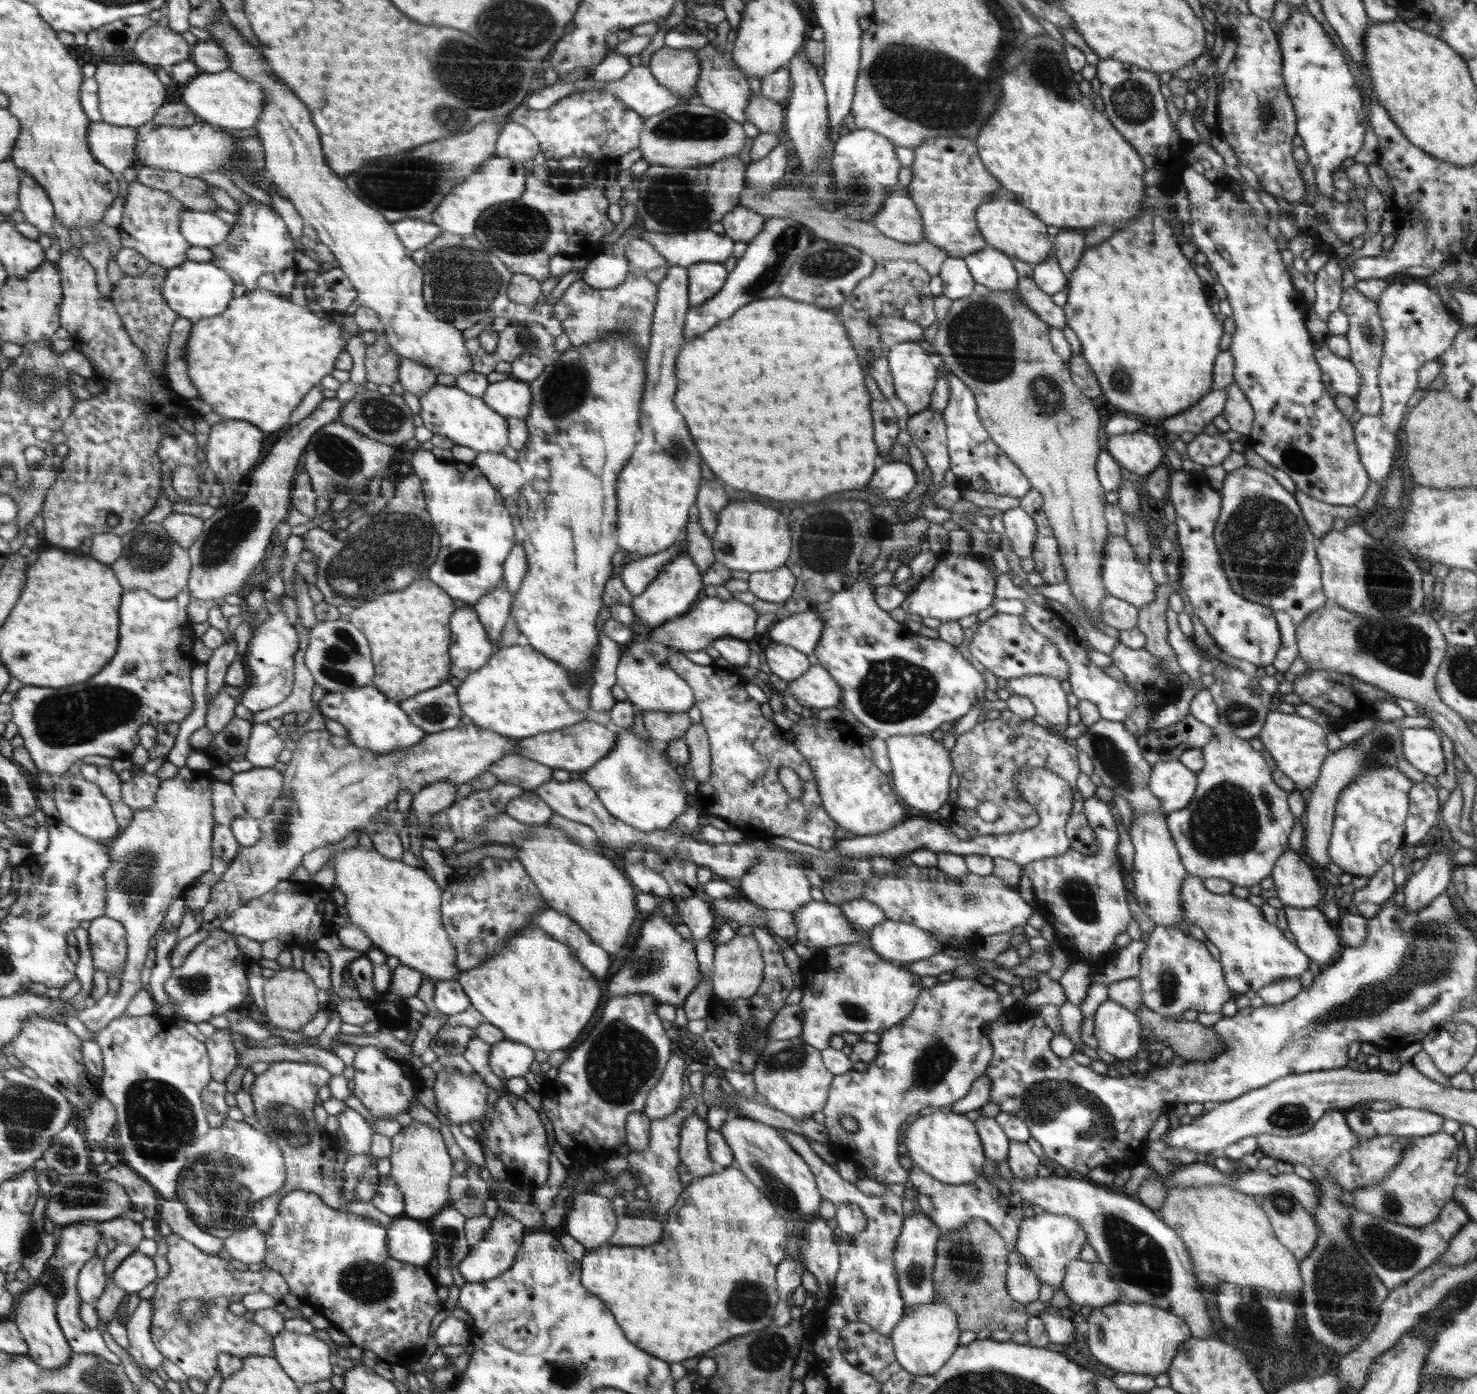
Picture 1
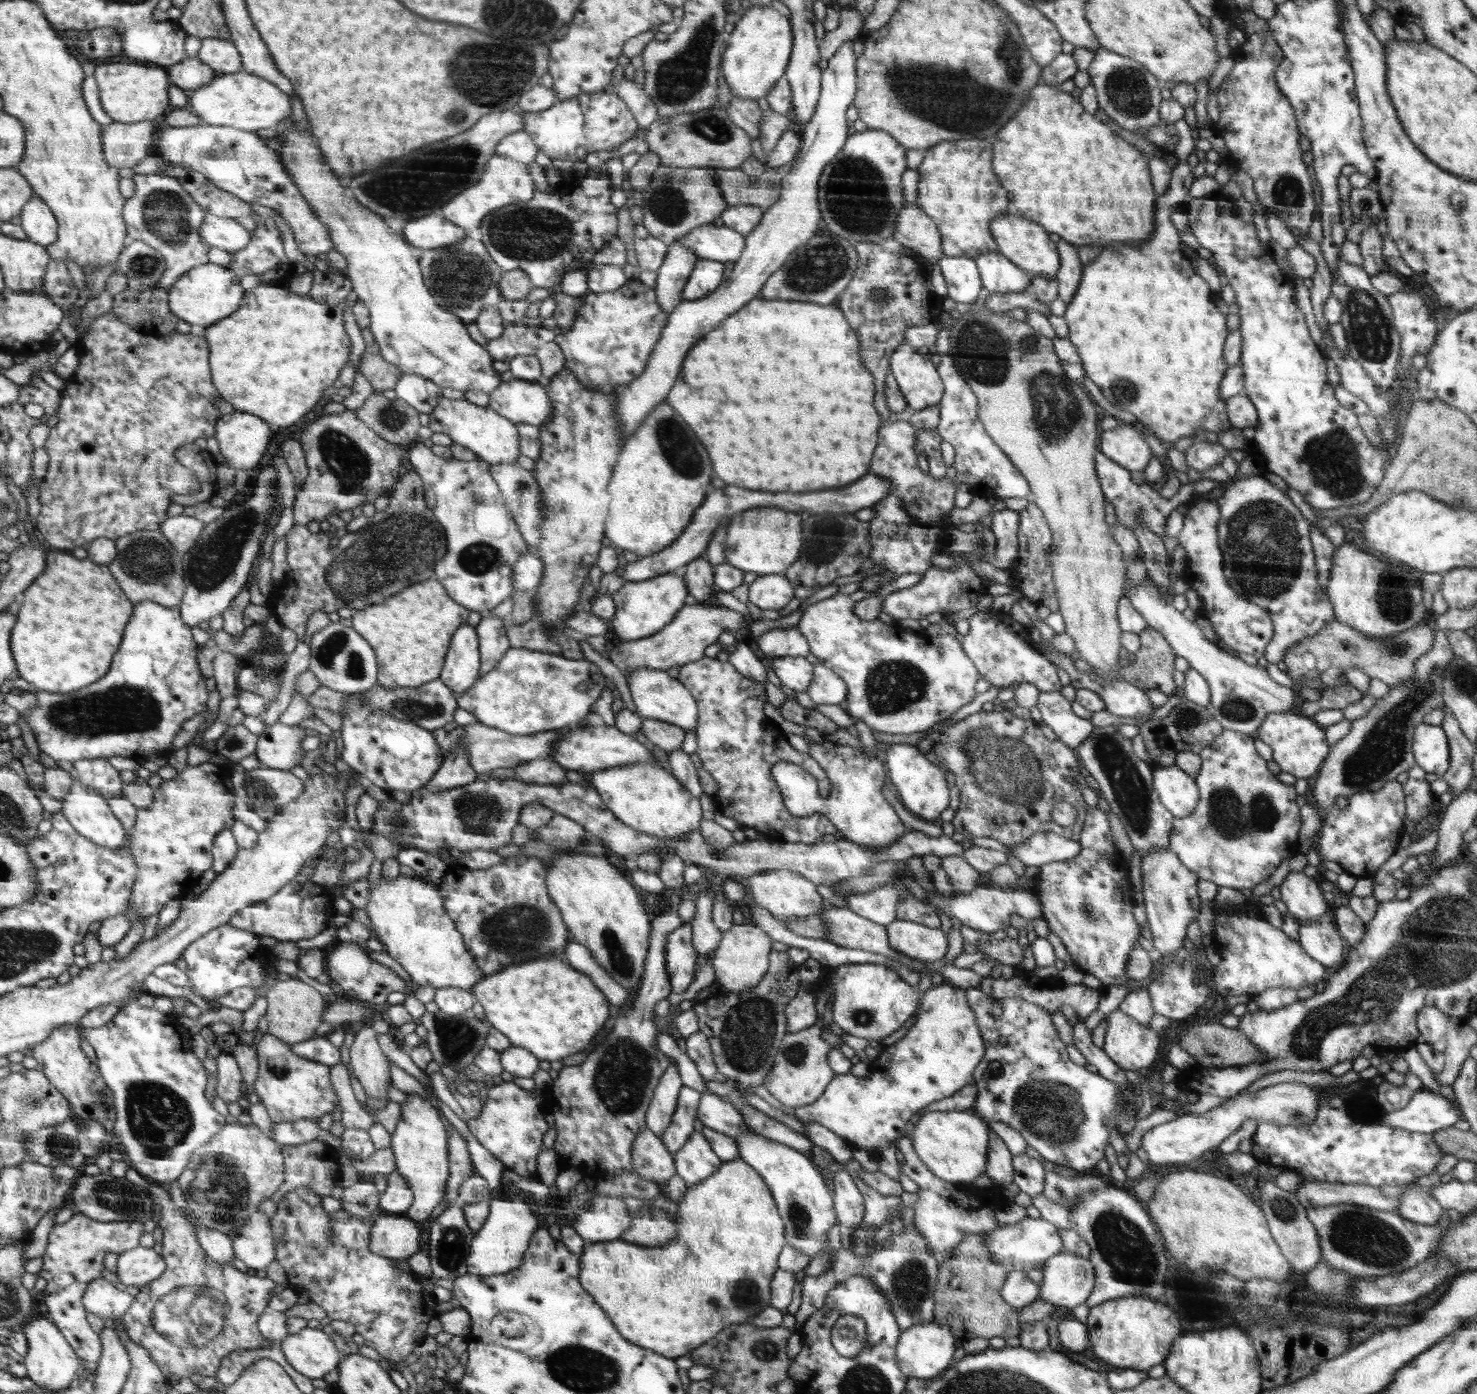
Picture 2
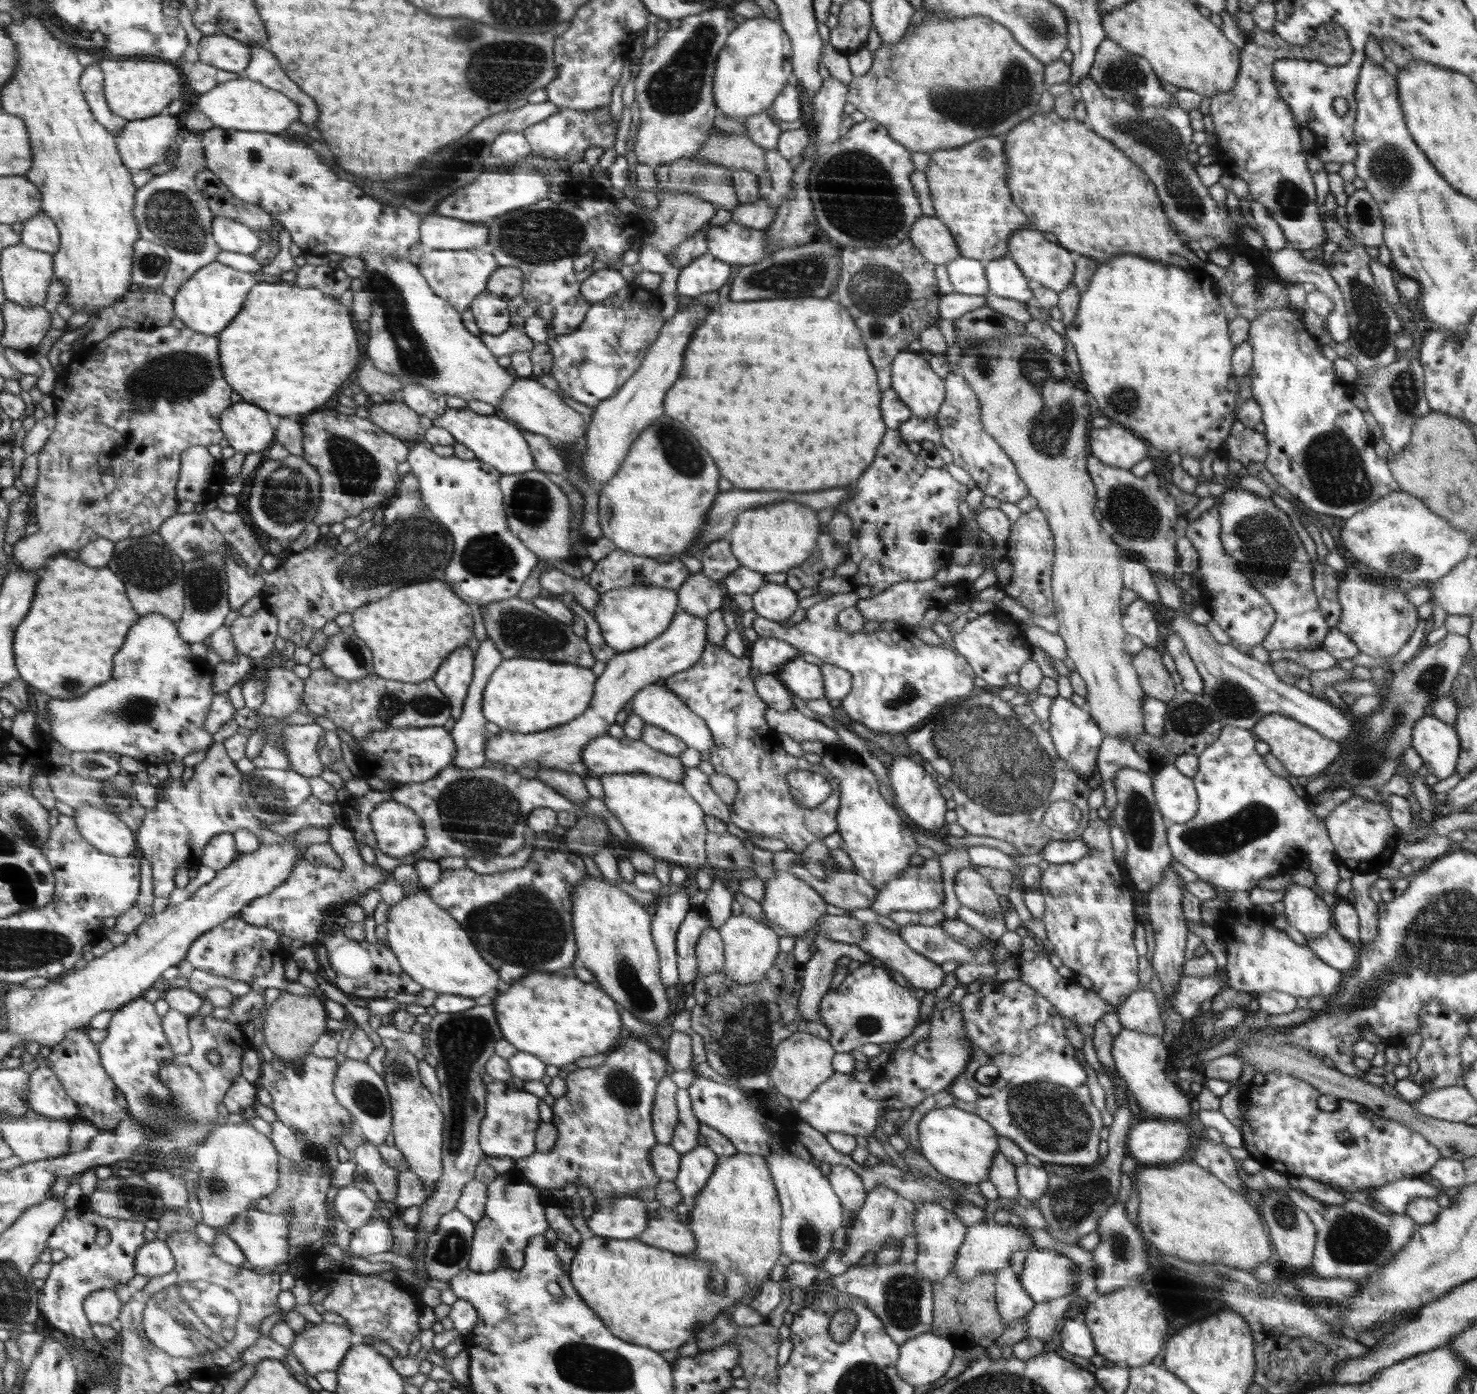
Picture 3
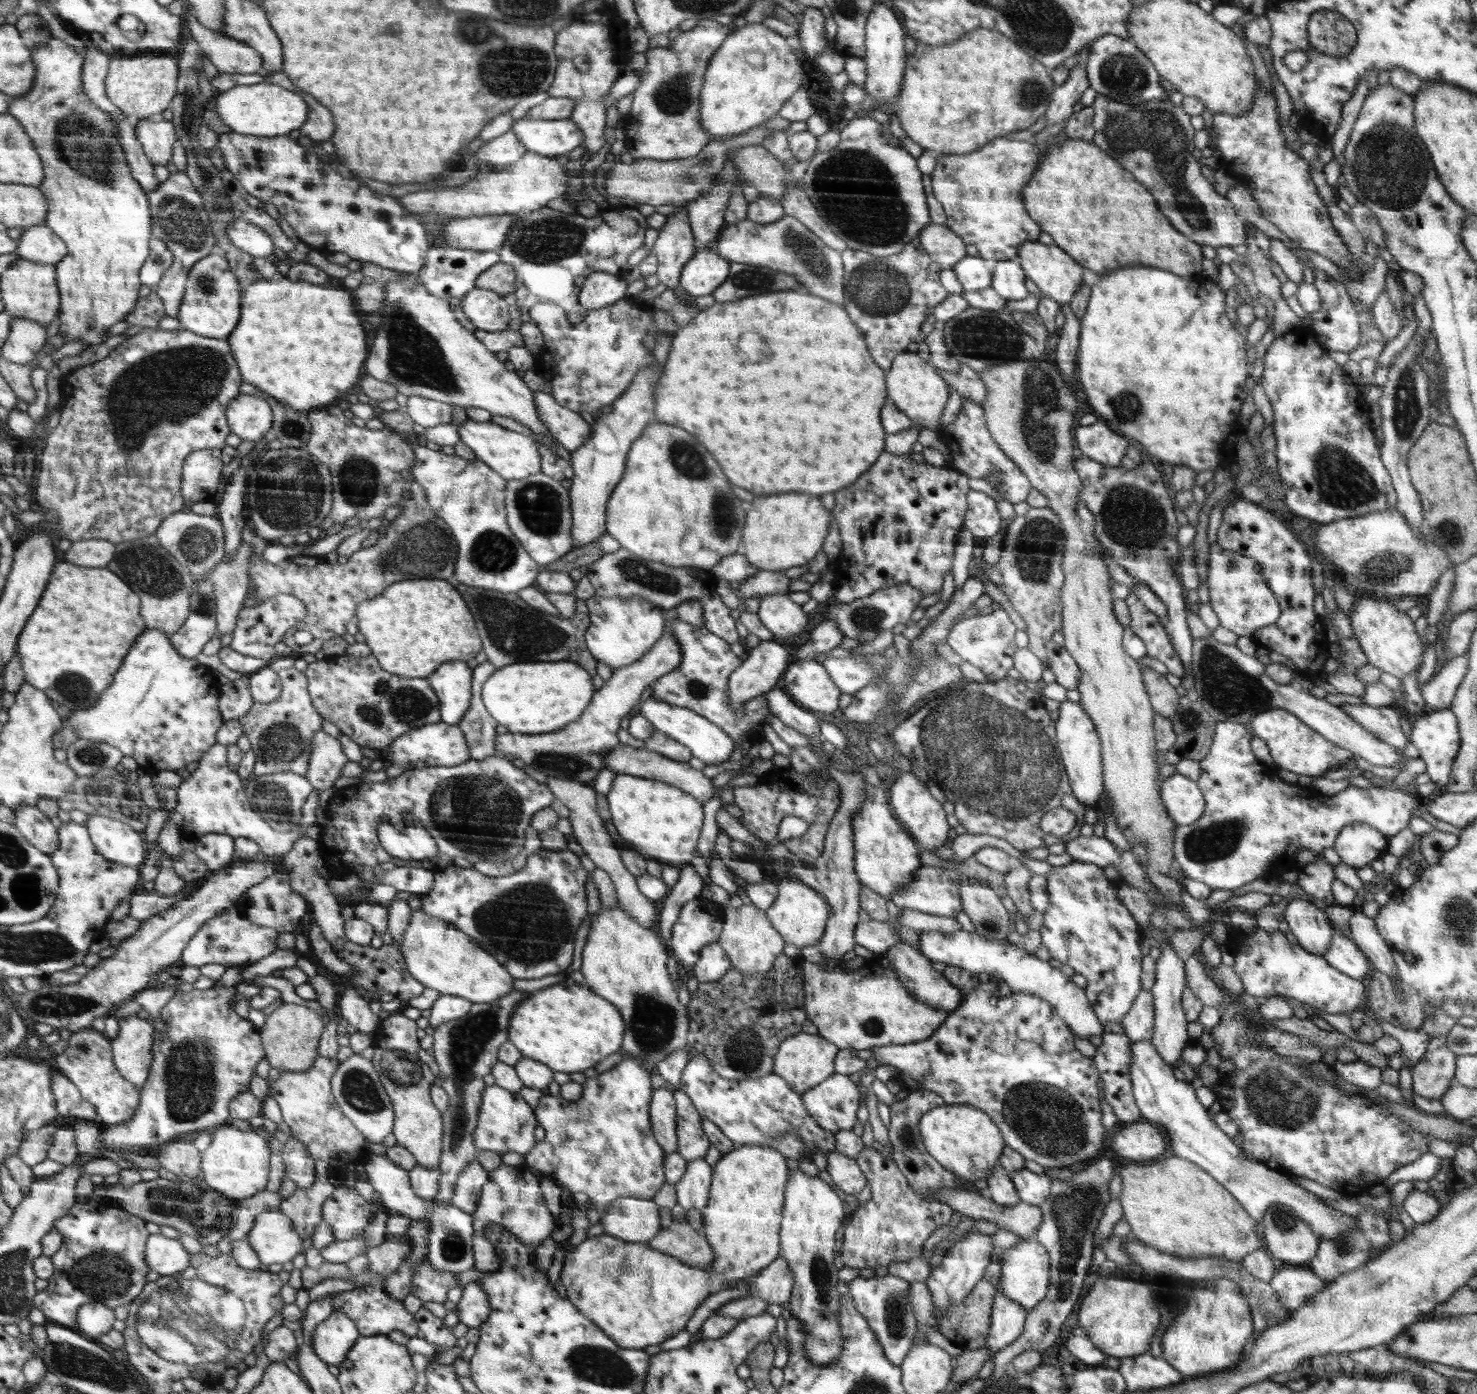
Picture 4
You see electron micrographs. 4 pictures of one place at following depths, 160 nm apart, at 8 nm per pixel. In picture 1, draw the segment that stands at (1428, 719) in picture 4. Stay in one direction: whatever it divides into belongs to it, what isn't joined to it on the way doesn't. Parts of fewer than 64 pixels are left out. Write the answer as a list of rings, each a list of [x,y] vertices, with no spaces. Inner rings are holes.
[[[1431,728],[1401,730],[1402,752],[1406,760],[1424,774],[1436,777],[1444,772],[1446,761],[1440,736]]]

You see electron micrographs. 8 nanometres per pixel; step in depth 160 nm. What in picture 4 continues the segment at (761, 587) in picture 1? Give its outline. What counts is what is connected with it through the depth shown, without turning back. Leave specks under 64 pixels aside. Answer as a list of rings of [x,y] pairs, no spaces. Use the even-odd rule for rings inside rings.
[[[788,593],[768,594],[759,599],[757,615],[762,624],[773,632],[775,639],[802,640],[807,636],[811,623],[802,605],[794,603]]]

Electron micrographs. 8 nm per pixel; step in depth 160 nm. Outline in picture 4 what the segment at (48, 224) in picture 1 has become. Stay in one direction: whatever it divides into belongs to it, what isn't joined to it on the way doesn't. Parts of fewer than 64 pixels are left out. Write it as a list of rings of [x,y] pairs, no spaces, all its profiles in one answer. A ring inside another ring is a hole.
[[[47,225],[25,230],[17,252],[20,257],[38,263],[58,265],[69,254],[69,246]]]

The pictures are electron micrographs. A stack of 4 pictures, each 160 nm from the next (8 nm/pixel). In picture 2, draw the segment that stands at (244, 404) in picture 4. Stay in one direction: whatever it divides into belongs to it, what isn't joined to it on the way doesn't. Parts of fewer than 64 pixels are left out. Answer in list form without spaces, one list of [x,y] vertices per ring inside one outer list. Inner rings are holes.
[[[254,413],[221,415],[215,433],[220,452],[230,467],[250,470],[260,462],[270,442],[270,423]]]

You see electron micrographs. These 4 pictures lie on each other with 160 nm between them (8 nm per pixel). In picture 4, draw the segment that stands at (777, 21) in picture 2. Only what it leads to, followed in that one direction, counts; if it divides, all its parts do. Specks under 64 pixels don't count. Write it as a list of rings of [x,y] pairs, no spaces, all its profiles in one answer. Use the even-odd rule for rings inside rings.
[[[763,23],[736,28],[726,38],[722,52],[710,59],[710,72],[705,72],[706,88],[702,91],[702,128],[710,138],[728,140],[760,124],[773,121],[783,104],[793,98],[802,84],[798,56],[782,38]]]

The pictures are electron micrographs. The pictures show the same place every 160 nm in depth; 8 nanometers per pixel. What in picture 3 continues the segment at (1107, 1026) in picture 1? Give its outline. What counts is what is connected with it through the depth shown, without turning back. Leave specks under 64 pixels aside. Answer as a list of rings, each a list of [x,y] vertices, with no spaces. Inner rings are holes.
[[[1123,1028],[1113,1040],[1112,1056],[1115,1070],[1126,1081],[1129,1092],[1136,1097],[1144,1117],[1194,1122],[1194,1116],[1190,1113],[1191,1098],[1164,1073],[1168,1062],[1168,1048],[1161,1037]]]

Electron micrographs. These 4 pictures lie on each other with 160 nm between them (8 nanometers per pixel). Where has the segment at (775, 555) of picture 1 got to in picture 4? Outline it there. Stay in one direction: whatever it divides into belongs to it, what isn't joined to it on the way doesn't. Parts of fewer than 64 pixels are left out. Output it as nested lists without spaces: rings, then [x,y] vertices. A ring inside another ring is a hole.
[[[804,492],[774,494],[752,502],[750,520],[746,520],[742,547],[737,554],[744,555],[759,569],[789,573],[792,568],[813,560],[822,550],[830,528],[830,514],[816,496]]]

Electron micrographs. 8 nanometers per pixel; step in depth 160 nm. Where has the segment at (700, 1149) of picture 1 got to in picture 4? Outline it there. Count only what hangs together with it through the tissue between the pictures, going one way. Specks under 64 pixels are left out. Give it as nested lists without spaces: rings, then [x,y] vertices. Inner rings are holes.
[[[704,1160],[688,1163],[682,1179],[675,1185],[677,1204],[685,1211],[695,1208],[704,1210],[709,1203],[713,1168]]]

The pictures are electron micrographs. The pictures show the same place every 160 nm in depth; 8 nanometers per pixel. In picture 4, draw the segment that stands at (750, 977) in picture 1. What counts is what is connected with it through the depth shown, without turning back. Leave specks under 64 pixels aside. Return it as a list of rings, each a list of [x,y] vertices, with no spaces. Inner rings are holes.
[[[730,904],[723,911],[723,927],[717,943],[724,949],[730,960],[731,968],[738,969],[742,974],[758,975],[764,974],[774,965],[776,958],[782,954],[784,941],[780,938],[780,933],[773,927],[766,912],[753,904],[743,904],[738,908],[731,907]]]

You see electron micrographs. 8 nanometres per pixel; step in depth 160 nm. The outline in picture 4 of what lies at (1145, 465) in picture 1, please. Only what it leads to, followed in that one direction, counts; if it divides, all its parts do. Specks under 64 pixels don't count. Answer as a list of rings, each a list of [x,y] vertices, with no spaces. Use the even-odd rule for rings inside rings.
[[[1102,420],[1088,426],[1080,424],[1073,435],[1078,455],[1110,467],[1120,466],[1128,445],[1133,441],[1110,430]]]

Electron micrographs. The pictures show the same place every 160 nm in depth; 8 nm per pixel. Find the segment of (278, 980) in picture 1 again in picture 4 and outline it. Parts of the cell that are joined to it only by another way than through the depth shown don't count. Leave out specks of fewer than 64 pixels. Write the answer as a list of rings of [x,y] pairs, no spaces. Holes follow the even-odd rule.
[[[283,1003],[265,1019],[261,1029],[262,1042],[266,1049],[266,1060],[279,1072],[302,1072],[313,1066],[318,1056],[318,1042],[324,1030],[322,1017],[308,1007],[294,1003]]]

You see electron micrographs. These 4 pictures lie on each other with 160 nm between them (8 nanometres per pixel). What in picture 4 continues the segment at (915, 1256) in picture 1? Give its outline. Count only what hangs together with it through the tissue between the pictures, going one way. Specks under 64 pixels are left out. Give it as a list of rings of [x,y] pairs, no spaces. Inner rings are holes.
[[[890,1274],[884,1277],[875,1275],[871,1278],[859,1276],[847,1282],[847,1285],[854,1305],[857,1306],[858,1312],[869,1321],[869,1327],[876,1332],[877,1341],[884,1348],[885,1355],[894,1364],[900,1366],[905,1360],[905,1356],[909,1354],[909,1350],[914,1346],[913,1340],[917,1334],[908,1280]]]

